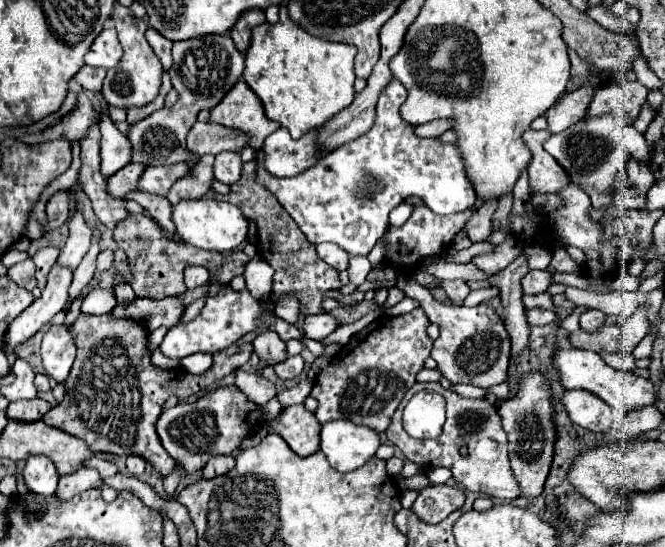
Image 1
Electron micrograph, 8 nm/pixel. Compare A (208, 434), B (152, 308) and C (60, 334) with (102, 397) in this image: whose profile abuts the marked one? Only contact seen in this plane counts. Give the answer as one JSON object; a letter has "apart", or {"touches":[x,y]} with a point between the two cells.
{"A":{"touches":[160,439]},"B":{"touches":[130,320]},"C":{"touches":[75,353]}}

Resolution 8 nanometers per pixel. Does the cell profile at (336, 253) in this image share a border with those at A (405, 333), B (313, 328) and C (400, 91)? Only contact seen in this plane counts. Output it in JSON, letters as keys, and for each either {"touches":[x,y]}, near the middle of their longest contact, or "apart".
{"A":"apart","B":"apart","C":{"touches":[337,244]}}

